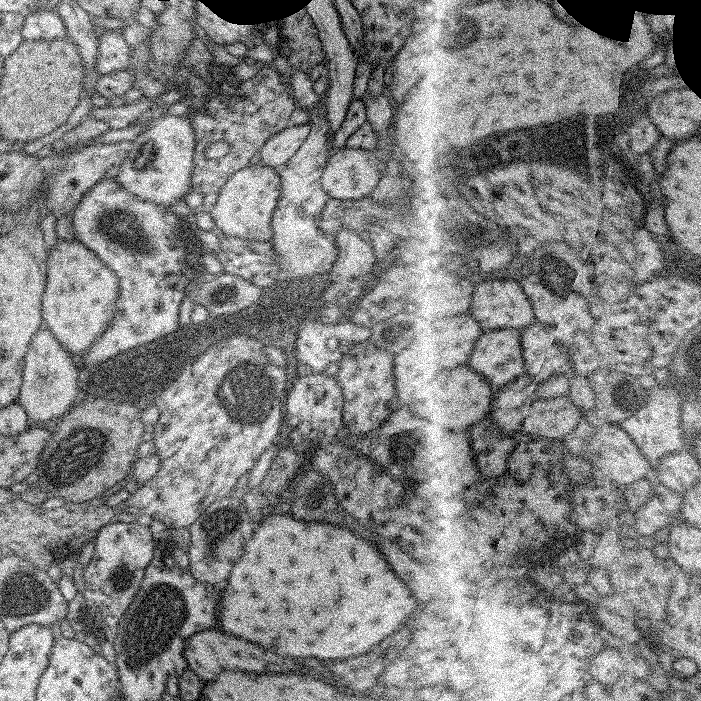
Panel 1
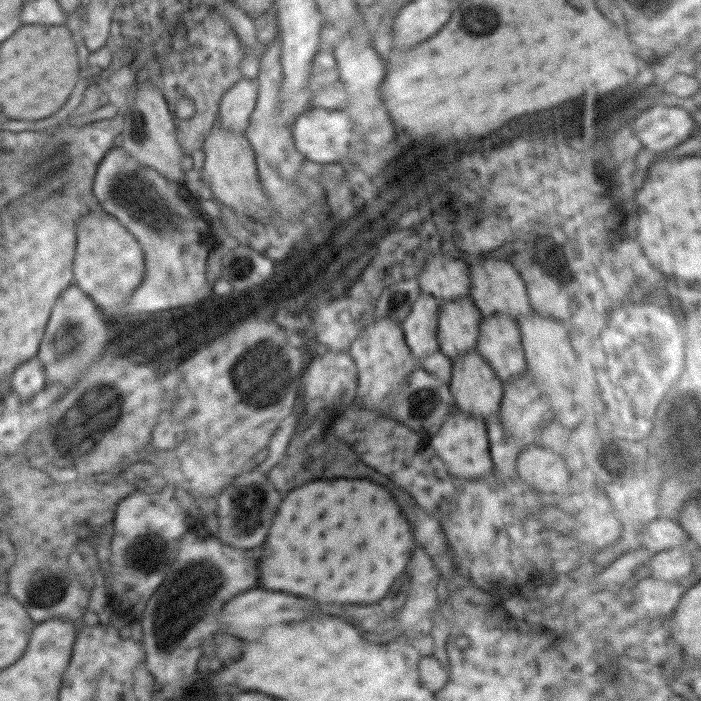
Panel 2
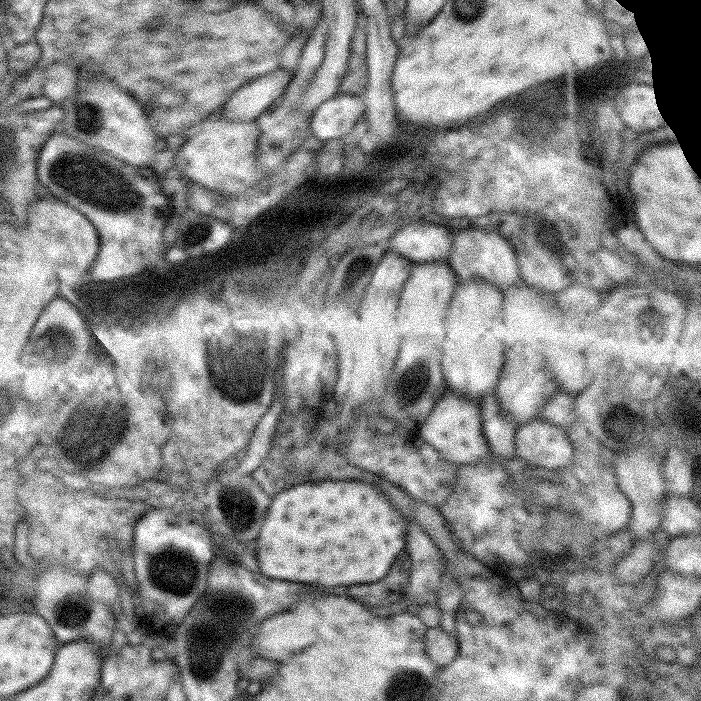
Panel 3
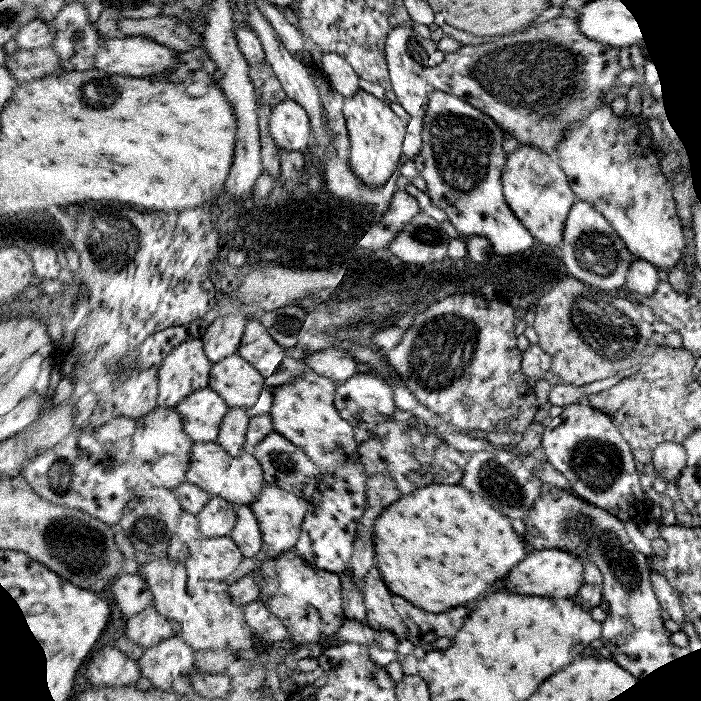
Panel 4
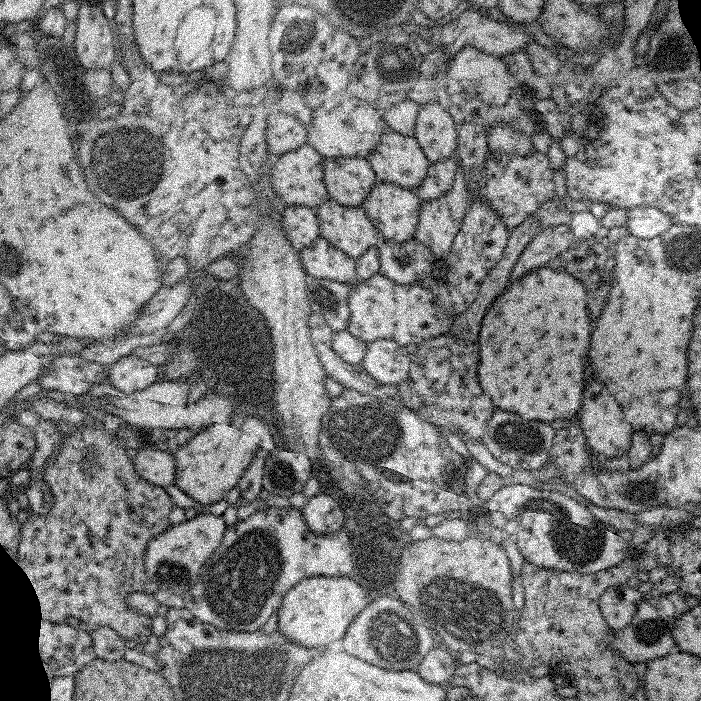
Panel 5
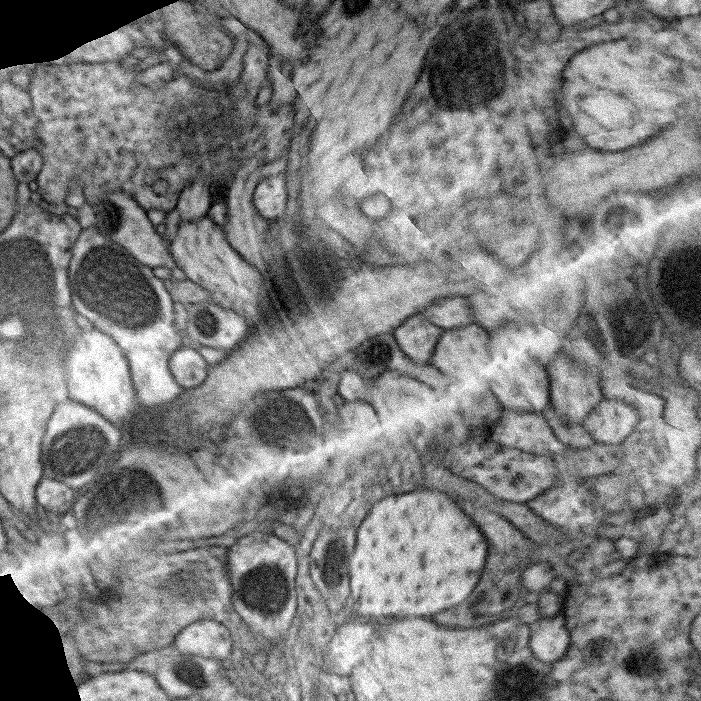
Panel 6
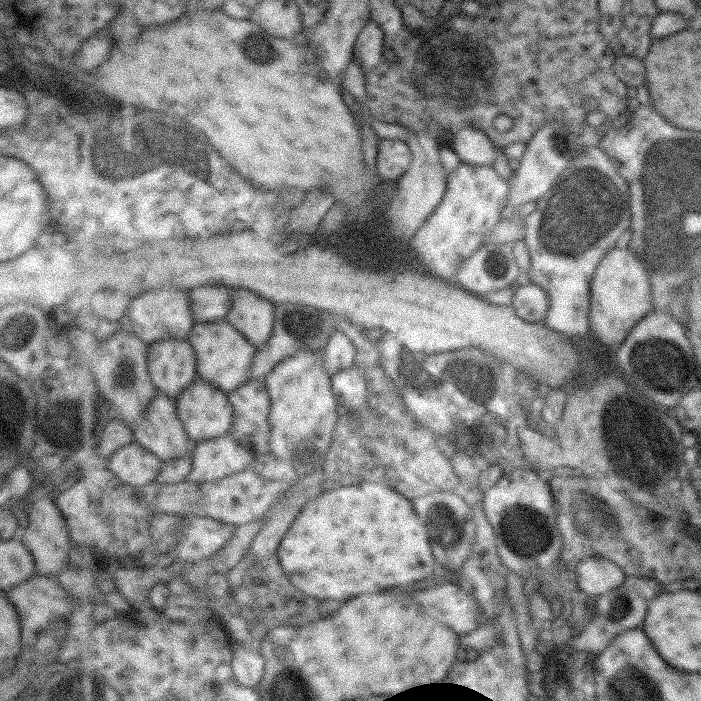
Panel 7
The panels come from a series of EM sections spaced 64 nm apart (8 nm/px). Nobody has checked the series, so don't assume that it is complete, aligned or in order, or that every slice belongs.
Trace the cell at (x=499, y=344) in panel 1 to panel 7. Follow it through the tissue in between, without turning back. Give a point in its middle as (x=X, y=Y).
(x=171, y=365)

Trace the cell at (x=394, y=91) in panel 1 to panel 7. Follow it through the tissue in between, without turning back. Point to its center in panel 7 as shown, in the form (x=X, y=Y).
(x=279, y=16)

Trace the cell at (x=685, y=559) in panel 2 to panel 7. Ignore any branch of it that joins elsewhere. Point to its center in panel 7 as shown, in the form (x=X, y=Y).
(x=3, y=564)

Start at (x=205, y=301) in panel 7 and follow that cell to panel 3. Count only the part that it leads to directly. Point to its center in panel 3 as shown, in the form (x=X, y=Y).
(x=424, y=243)

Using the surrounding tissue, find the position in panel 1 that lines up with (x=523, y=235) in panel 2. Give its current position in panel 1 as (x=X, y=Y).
(x=534, y=260)

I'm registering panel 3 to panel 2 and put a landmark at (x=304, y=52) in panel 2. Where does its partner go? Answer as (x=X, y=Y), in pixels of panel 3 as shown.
(x=344, y=40)

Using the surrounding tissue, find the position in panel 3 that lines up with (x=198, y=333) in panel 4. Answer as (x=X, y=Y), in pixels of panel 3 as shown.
(x=459, y=229)

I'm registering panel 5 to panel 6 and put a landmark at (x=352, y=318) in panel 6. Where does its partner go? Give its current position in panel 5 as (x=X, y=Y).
(x=285, y=306)

